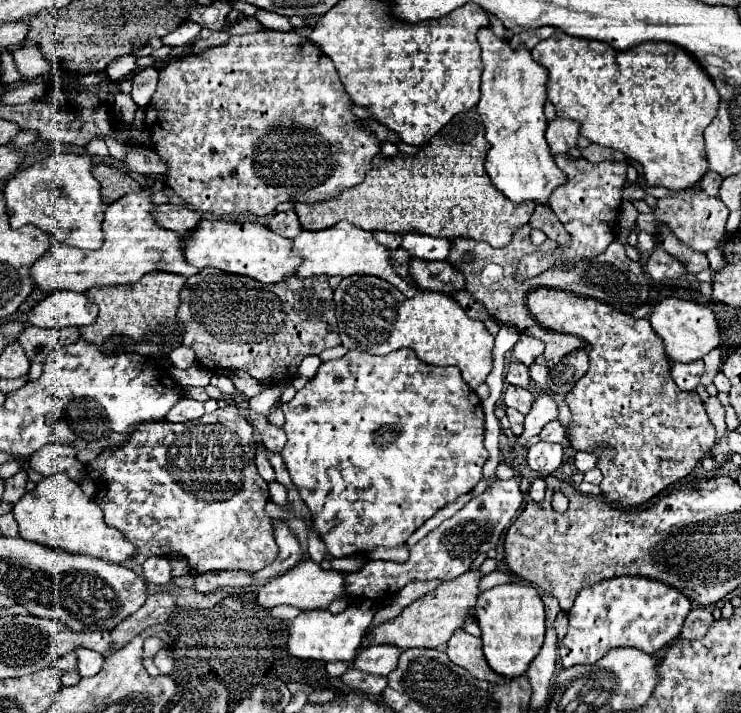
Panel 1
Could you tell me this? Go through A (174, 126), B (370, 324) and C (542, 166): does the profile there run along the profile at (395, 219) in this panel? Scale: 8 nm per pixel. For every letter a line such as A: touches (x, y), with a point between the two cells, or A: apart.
A: touches (344, 188)
B: apart
C: touches (485, 166)

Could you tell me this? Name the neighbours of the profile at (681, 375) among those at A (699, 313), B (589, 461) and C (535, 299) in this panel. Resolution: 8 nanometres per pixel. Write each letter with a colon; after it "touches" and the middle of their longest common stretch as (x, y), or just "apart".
A: touches (685, 362)
B: apart
C: touches (675, 382)

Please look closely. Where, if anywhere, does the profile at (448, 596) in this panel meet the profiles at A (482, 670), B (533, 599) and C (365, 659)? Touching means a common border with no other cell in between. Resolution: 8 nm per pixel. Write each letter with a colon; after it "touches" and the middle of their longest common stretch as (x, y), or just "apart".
A: touches (451, 636)
B: touches (475, 604)
C: touches (390, 643)

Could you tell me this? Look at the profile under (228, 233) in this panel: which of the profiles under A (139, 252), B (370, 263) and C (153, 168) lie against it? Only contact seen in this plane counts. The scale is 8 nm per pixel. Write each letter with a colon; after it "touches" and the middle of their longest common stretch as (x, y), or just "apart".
A: touches (185, 256)
B: touches (299, 254)
C: apart

